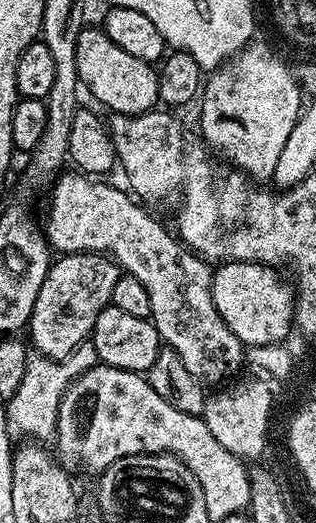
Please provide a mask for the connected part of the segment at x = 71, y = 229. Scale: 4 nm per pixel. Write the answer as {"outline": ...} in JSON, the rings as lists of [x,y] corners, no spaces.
{"outline":[[[85,174],[66,175],[59,175],[48,192],[50,209],[46,212],[46,224],[44,220],[44,235],[51,249],[58,254],[100,252],[113,258],[125,275],[140,278],[140,282],[148,289],[148,298],[152,301],[152,319],[159,341],[180,354],[188,372],[206,386],[218,386],[233,379],[241,364],[245,363],[246,348],[236,338],[236,334],[228,330],[228,326],[224,326],[224,318],[216,314],[210,289],[211,265],[197,252],[191,252],[152,213],[145,212],[141,208],[143,205],[129,191],[121,192],[120,189],[105,184],[107,181],[102,178],[91,178]]]}

